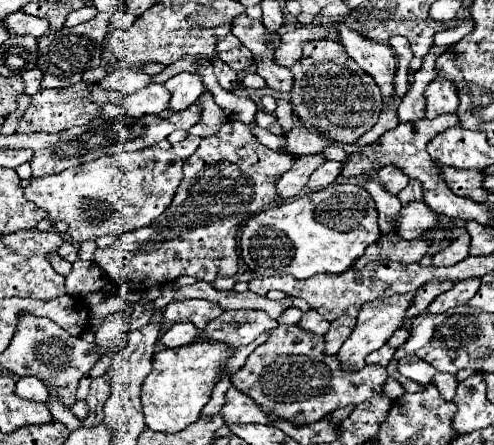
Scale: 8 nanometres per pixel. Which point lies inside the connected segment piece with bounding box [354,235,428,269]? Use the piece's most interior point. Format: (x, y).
(395, 248)

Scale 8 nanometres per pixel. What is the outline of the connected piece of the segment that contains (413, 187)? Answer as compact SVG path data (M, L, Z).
M410 181L406 185L406 189L398 195L398 199L402 205L408 205L408 201L420 201L422 199L422 185L418 185L416 181Z

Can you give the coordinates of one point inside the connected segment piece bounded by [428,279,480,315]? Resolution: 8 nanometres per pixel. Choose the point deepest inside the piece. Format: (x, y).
(463, 290)

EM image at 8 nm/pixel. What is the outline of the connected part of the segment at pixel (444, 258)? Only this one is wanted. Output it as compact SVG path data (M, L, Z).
M468 233L460 235L450 247L446 247L434 255L434 265L436 267L452 267L452 265L460 263L462 259L468 257L468 245L470 245L470 235Z

